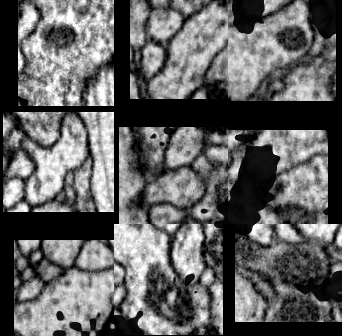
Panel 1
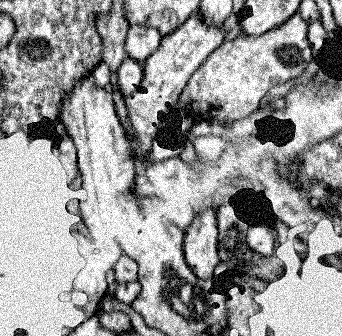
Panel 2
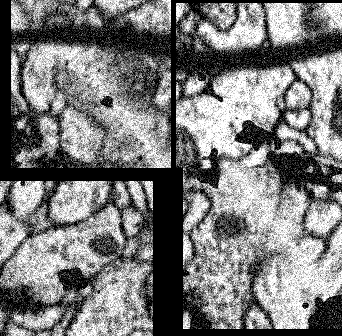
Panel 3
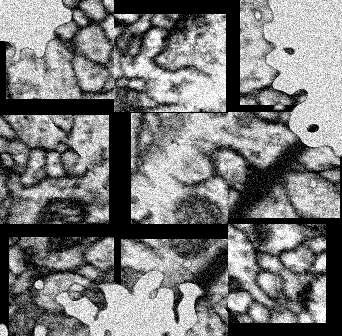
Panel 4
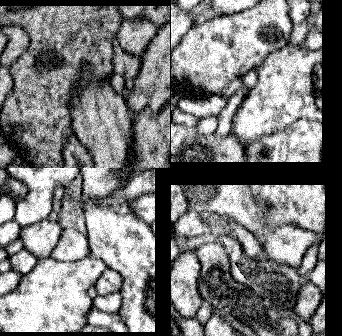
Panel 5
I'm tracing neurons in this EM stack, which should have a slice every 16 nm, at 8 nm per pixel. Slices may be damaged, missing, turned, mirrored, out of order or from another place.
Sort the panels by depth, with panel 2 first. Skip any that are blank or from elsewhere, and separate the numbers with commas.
2, 1, 3, 5, 4

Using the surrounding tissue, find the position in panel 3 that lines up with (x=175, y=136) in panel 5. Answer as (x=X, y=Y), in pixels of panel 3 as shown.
(x=37, y=0)

